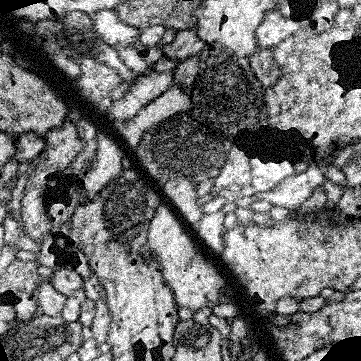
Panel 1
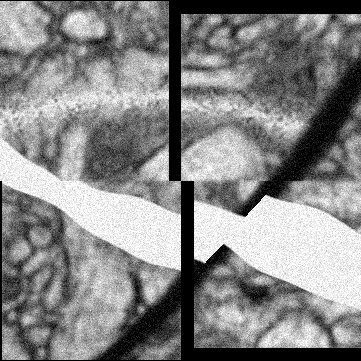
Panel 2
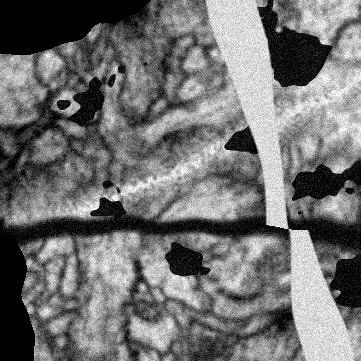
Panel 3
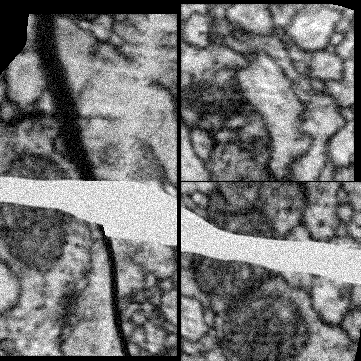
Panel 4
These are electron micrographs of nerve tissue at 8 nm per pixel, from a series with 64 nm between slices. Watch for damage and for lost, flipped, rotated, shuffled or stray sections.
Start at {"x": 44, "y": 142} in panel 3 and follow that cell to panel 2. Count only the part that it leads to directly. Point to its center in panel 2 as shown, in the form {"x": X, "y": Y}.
{"x": 52, "y": 73}

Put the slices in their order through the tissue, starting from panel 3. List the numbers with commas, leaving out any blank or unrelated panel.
3, 2, 1, 4

